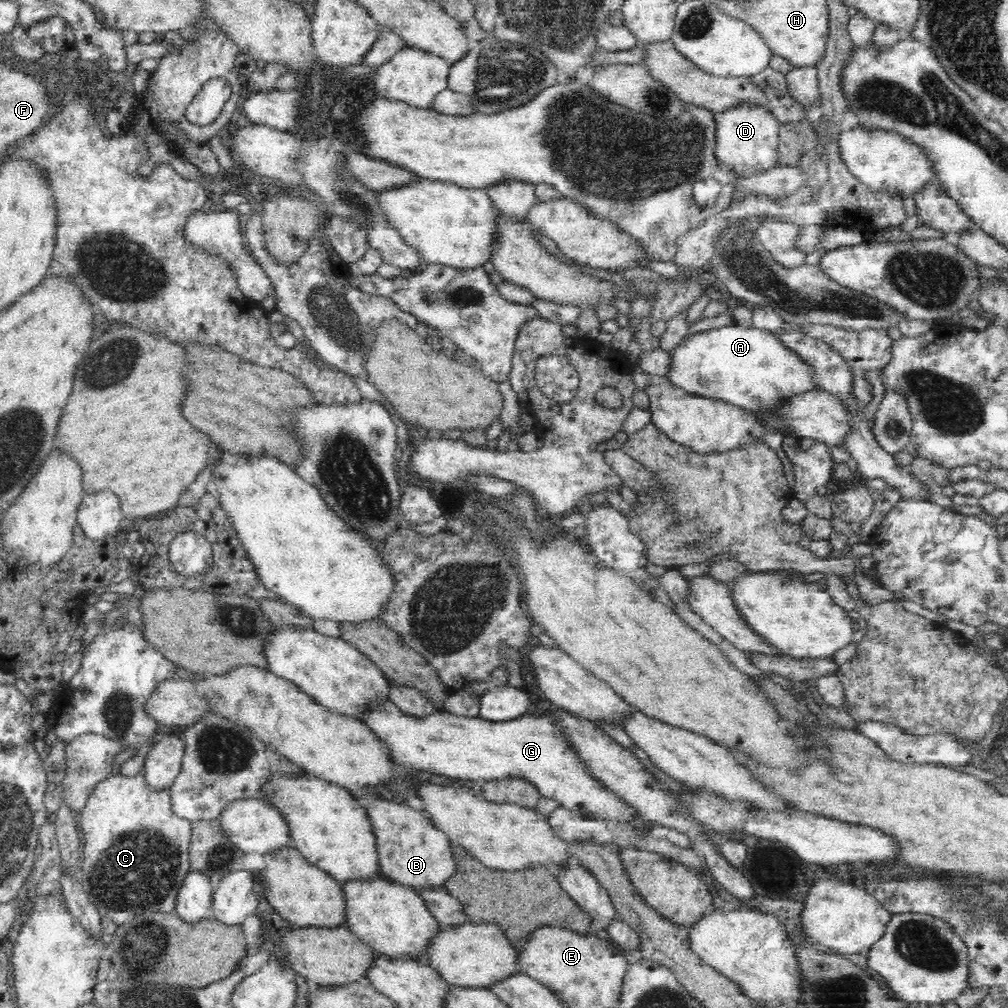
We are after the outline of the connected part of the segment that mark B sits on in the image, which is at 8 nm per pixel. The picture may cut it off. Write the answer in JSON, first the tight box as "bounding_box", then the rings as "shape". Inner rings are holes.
{"bounding_box":[366,798,456,894],"shape":[[[375,798],[366,807],[378,841],[382,876],[394,883],[413,888],[418,894],[424,888],[441,888],[456,874],[456,859],[450,837],[428,823],[420,812],[408,805]]]}

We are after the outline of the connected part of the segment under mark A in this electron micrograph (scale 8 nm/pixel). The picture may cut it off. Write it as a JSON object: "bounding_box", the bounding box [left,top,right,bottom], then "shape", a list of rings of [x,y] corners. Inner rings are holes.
{"bounding_box":[666,323,817,422],"shape":[[[734,323],[692,336],[687,334],[684,342],[670,353],[672,353],[672,364],[670,364],[672,370],[666,376],[674,384],[688,392],[733,404],[754,415],[758,421],[770,422],[771,417],[776,414],[782,418],[780,410],[784,408],[784,404],[788,404],[794,396],[817,389],[814,365],[808,364],[799,352],[788,347],[778,335],[753,325],[742,327]]]}

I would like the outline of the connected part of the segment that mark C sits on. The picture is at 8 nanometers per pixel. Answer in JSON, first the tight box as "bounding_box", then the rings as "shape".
{"bounding_box":[78,770,192,925],"shape":[[[142,770],[134,774],[134,776],[124,776],[118,773],[116,776],[109,776],[103,781],[98,782],[95,789],[91,792],[85,807],[79,812],[79,824],[82,828],[84,837],[84,848],[82,851],[83,857],[81,860],[81,868],[78,870],[78,878],[84,891],[88,894],[90,902],[99,910],[101,916],[109,917],[116,925],[124,924],[132,920],[132,916],[136,913],[143,913],[146,911],[154,912],[174,912],[176,911],[176,904],[178,902],[178,892],[184,884],[184,880],[190,870],[190,842],[192,834],[192,823],[183,816],[176,815],[174,807],[172,807],[171,787],[166,788],[152,788],[148,783],[146,773]]]}

